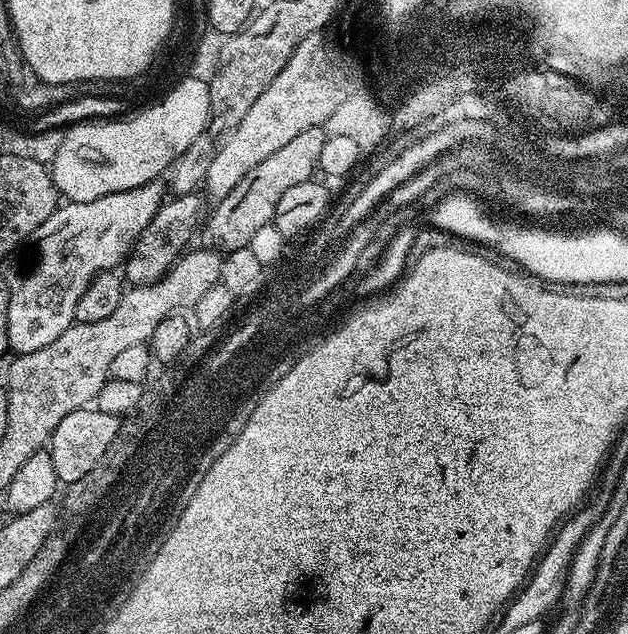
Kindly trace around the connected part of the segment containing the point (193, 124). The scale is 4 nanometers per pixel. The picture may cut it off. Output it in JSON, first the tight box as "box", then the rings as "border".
{"box":[50,79,210,203],"border":[[[188,79],[175,95],[171,95],[171,99],[161,101],[161,105],[147,111],[147,115],[132,119],[83,121],[72,126],[62,136],[60,147],[50,160],[51,180],[60,196],[73,203],[97,201],[97,197],[109,193],[121,193],[154,183],[162,171],[164,174],[175,159],[181,157],[197,137],[201,137],[210,119],[209,83]]]}

